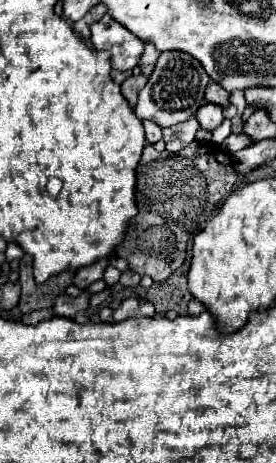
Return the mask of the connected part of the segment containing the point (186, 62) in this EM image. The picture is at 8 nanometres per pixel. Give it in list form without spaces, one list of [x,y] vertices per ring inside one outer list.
[[[179,50],[161,52],[161,56],[155,64],[155,70],[149,76],[149,82],[139,92],[139,102],[135,106],[135,114],[141,120],[155,120],[161,128],[189,120],[191,116],[195,116],[197,108],[201,108],[205,104],[203,94],[205,94],[209,80],[211,78],[207,76],[207,72],[199,64],[199,60],[195,60],[191,54],[185,54]]]

